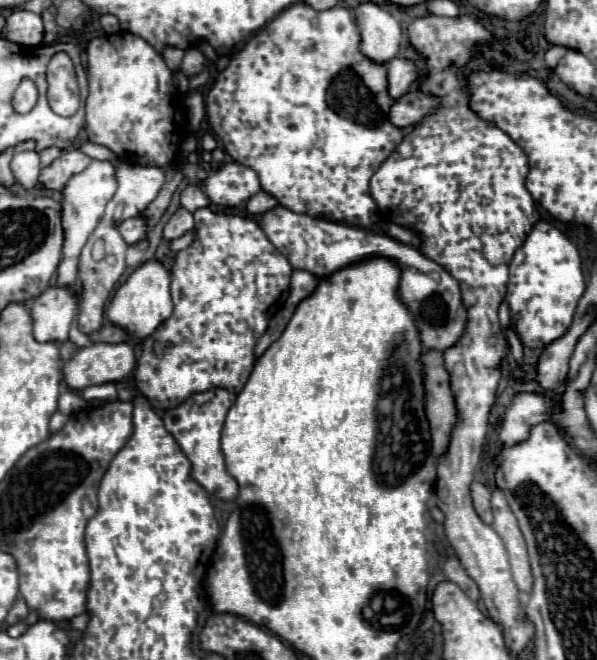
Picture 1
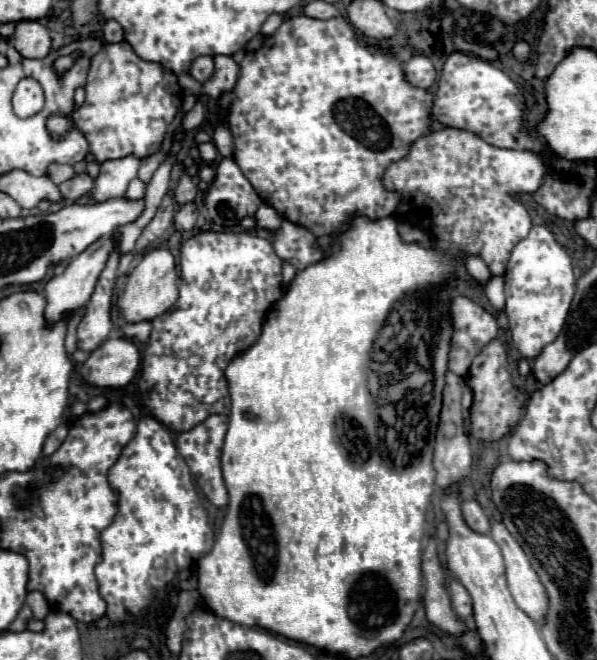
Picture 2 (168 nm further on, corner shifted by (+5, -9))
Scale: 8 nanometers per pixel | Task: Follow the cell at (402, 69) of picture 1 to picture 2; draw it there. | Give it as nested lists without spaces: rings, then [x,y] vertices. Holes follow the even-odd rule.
[[[414,56],[410,62],[404,64],[404,72],[406,72],[406,78],[420,88],[432,88],[436,80],[436,70],[430,58],[426,56]]]

